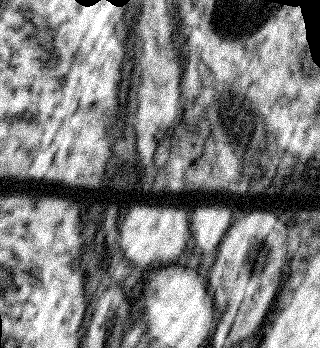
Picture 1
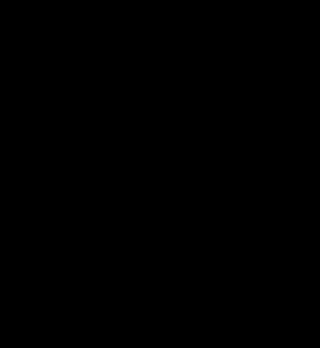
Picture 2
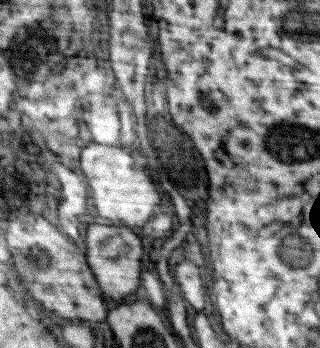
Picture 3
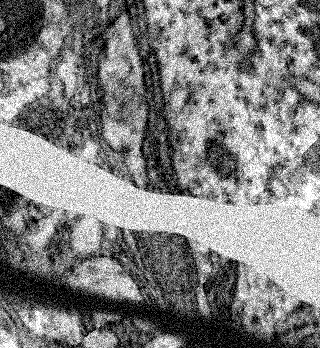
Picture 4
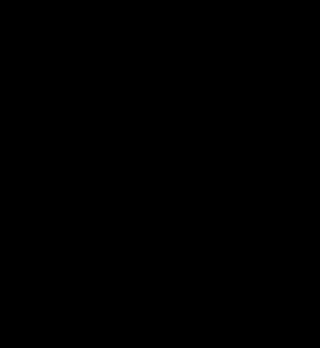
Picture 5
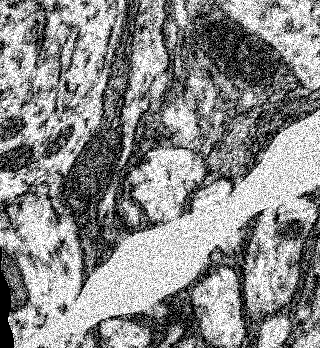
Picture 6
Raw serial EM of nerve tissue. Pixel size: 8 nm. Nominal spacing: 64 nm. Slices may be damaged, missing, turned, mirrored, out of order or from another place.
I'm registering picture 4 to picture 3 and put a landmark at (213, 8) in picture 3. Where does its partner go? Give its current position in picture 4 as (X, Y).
(227, 24)

